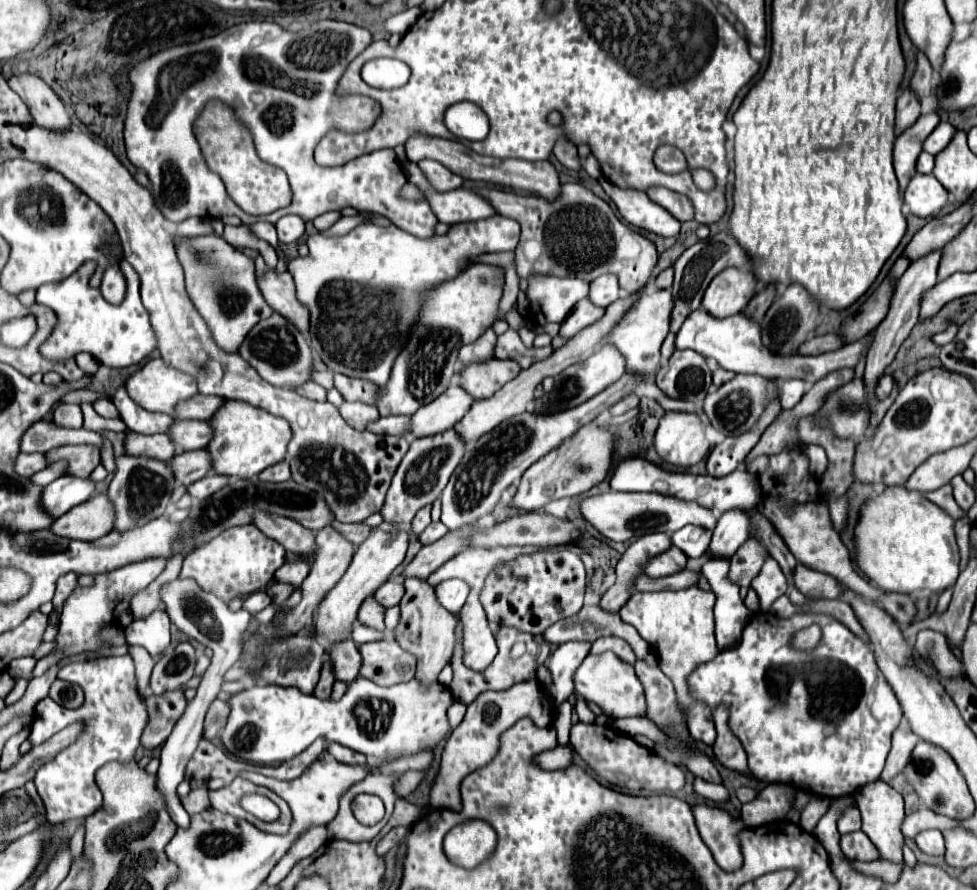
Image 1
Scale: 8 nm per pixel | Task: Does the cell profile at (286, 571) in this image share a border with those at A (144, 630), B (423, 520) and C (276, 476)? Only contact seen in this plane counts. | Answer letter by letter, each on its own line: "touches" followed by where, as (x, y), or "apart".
A: apart
B: apart
C: apart

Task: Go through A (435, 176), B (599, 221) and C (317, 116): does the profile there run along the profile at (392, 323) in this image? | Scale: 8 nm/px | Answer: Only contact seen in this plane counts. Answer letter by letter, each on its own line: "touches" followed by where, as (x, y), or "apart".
A: apart
B: touches (517, 225)
C: touches (412, 234)

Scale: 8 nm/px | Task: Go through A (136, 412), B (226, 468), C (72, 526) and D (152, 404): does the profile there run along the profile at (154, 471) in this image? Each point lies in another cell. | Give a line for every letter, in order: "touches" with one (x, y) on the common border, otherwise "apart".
A: apart
B: apart
C: touches (115, 509)
D: apart

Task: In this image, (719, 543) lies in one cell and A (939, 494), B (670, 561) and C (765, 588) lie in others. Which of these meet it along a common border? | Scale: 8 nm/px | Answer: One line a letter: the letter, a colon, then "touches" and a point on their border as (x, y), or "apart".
A: apart
B: apart
C: apart

